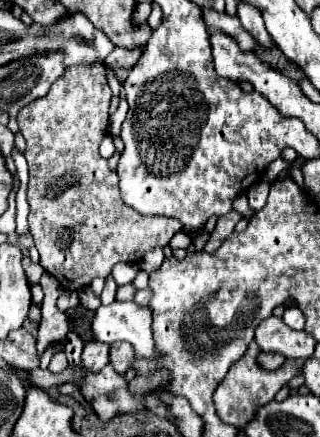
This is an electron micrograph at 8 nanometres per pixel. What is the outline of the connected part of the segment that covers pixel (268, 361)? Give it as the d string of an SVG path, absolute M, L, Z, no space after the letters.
M258 353L258 357L256 357L256 361L260 363L260 367L264 369L268 369L268 371L274 371L274 369L278 369L280 365L282 365L282 361L286 361L280 353Z

